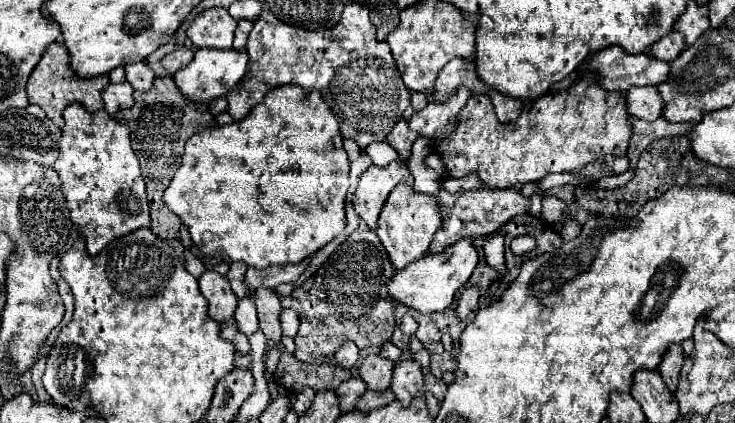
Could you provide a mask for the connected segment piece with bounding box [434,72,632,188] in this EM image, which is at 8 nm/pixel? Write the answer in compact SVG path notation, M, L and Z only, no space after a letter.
M588 72L570 88L540 96L538 100L532 102L530 110L524 110L522 116L518 116L518 120L514 120L512 124L500 124L500 120L496 120L492 100L488 100L488 96L484 94L472 96L464 112L460 112L458 116L458 130L442 140L436 140L434 148L440 152L446 170L452 178L460 178L470 172L476 172L482 178L484 186L488 188L510 188L514 184L540 180L552 172L582 170L584 164L600 160L604 154L626 156L632 138L632 116L626 108L624 96L602 90L598 80L600 76L596 72L592 74Z

